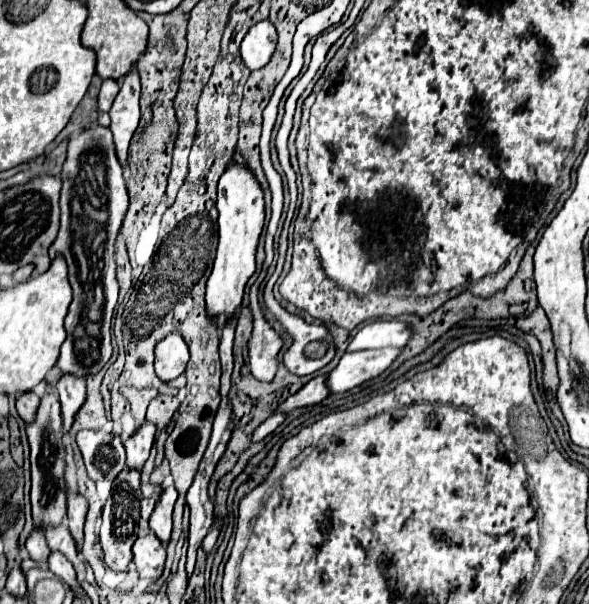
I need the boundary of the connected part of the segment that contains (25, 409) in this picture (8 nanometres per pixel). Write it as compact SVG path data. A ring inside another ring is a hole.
M28 392L28 394L20 394L18 400L16 400L16 408L20 412L20 416L24 418L24 422L32 422L34 420L34 412L40 404L40 398L36 392Z

